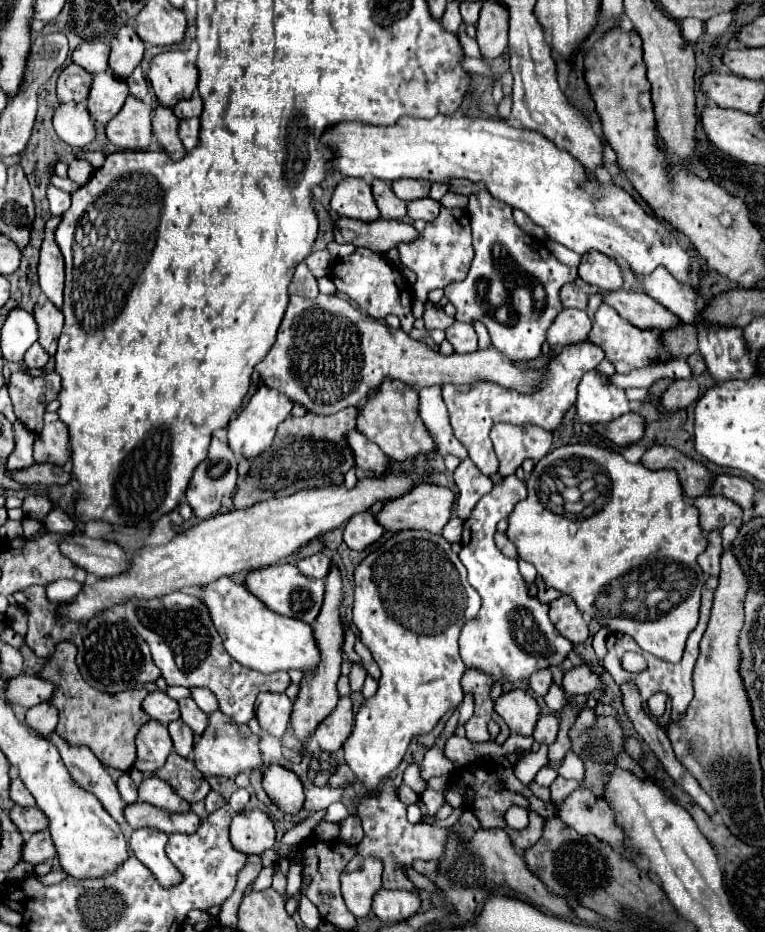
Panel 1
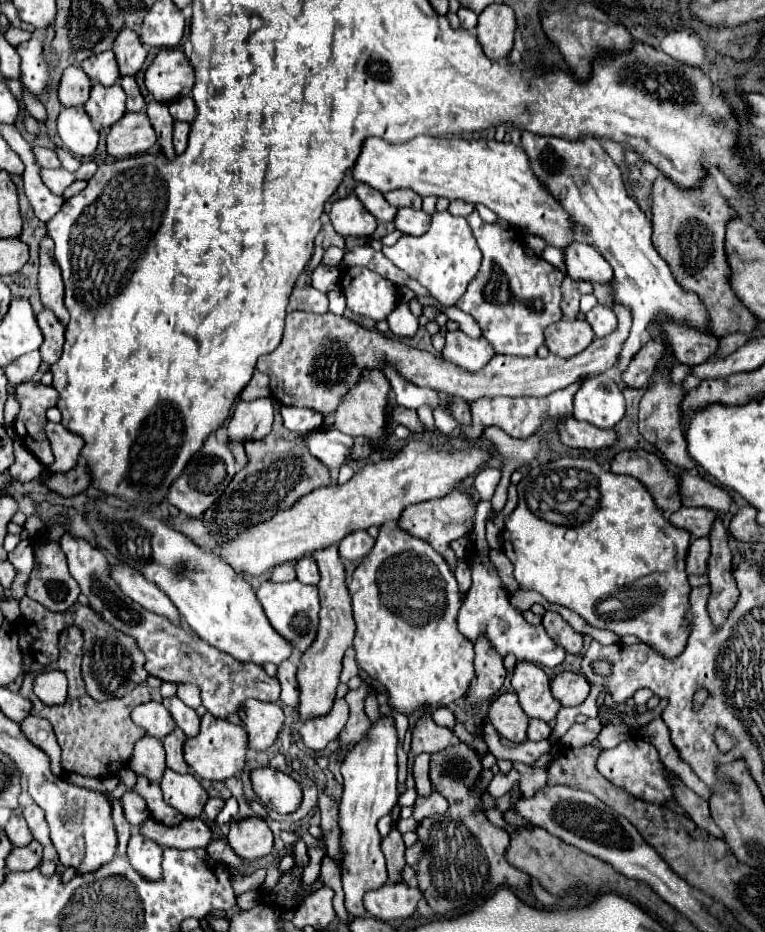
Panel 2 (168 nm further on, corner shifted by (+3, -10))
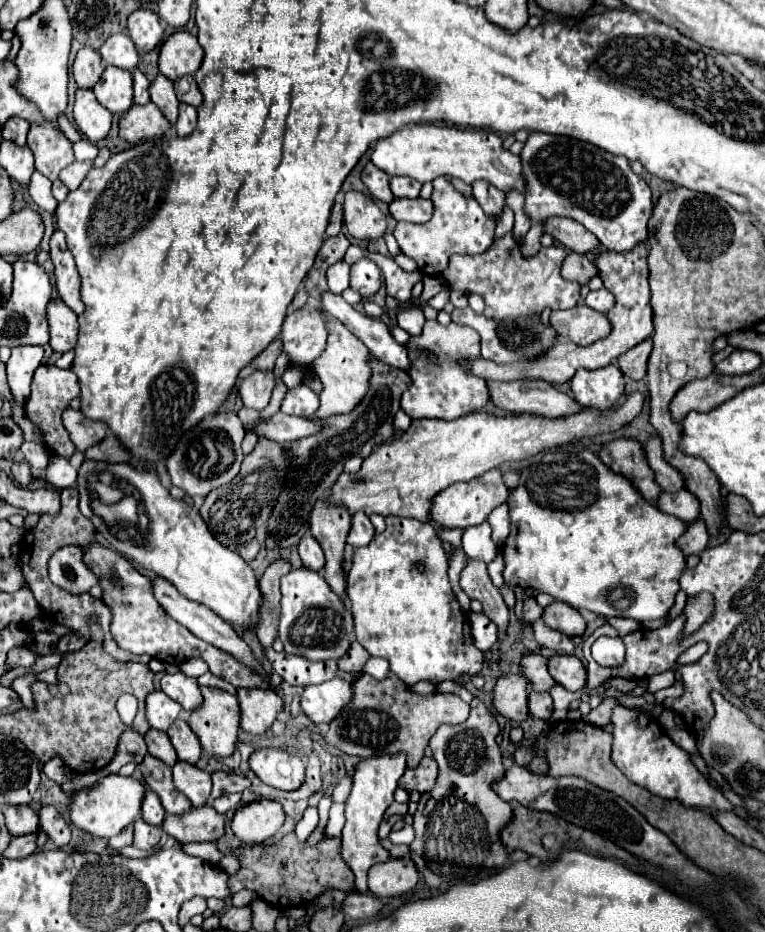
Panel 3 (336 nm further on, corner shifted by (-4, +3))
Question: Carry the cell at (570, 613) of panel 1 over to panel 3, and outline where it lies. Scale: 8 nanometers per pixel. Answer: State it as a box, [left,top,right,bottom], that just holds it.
[542,601,586,635]

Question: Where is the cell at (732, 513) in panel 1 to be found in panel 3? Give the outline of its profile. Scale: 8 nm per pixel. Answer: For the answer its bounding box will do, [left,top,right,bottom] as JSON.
[656,491,700,521]

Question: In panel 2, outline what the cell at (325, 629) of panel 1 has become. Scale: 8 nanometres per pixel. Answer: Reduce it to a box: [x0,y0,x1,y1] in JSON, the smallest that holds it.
[297,546,355,722]

